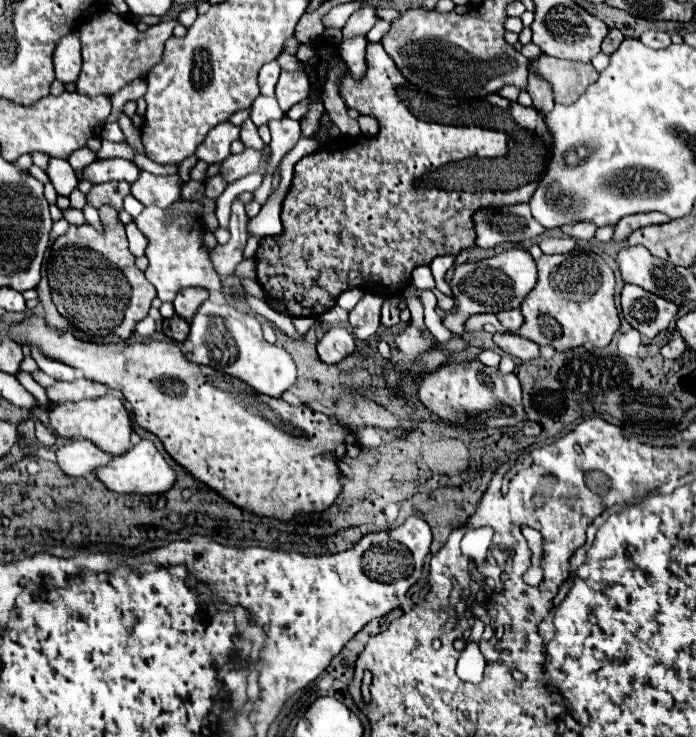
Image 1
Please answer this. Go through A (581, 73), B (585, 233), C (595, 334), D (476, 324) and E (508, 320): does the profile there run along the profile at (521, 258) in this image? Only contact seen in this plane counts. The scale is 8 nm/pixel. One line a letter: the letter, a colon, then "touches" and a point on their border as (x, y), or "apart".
A: apart
B: apart
C: touches (533, 287)
D: touches (476, 314)
E: touches (507, 309)

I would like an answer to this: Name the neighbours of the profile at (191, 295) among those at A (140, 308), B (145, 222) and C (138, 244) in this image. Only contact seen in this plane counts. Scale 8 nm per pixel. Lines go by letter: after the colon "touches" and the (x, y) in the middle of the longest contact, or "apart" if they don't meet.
A: apart
B: touches (192, 286)
C: apart

